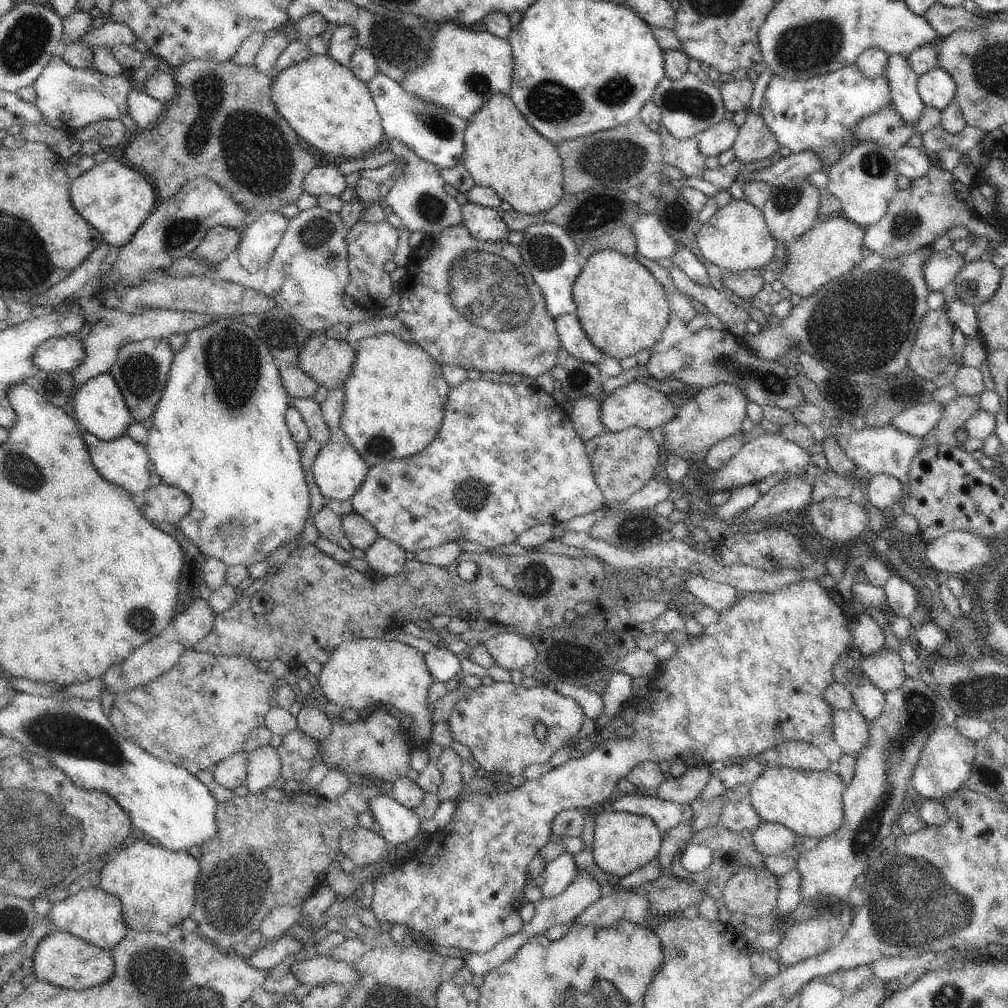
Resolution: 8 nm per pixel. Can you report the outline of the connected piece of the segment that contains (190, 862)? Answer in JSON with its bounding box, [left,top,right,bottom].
[98,836,200,933]

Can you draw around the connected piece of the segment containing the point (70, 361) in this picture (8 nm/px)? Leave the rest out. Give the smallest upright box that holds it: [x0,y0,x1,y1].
[33,336,85,373]

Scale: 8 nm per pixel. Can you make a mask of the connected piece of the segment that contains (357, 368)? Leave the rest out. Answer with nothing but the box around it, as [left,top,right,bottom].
[340,333,451,467]

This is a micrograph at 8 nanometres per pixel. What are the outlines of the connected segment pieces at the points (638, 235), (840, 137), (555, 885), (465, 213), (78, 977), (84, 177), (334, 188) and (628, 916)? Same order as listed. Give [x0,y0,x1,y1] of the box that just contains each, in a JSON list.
[[631,212,684,261],[761,63,892,164],[541,852,578,899],[461,201,508,243],[33,930,115,991],[71,157,158,247],[302,165,351,197],[574,890,649,928]]

